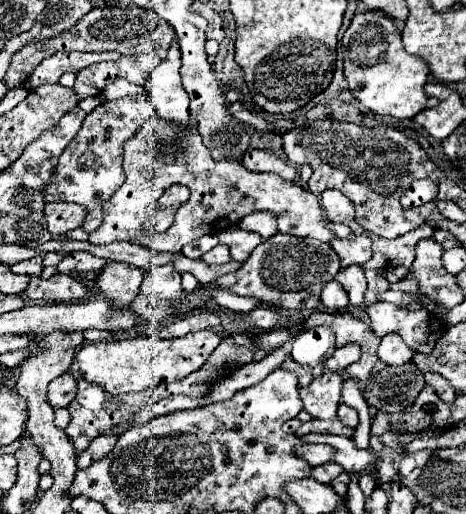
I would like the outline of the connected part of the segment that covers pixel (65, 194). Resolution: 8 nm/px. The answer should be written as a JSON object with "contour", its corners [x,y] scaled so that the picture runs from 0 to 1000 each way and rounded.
{"contour":[[[311,181],[290,189],[260,189],[251,196],[225,196],[187,220],[178,247],[131,298],[118,321],[118,337],[92,372],[92,391],[144,391],[187,403],[195,418],[182,426],[178,446],[204,449],[221,430],[221,395],[234,391],[268,352],[260,325],[260,286],[268,282],[268,270],[277,270],[277,263],[285,263],[285,255],[294,255],[294,247],[303,247],[303,239],[328,220],[333,208],[320,200],[320,185]]]}

